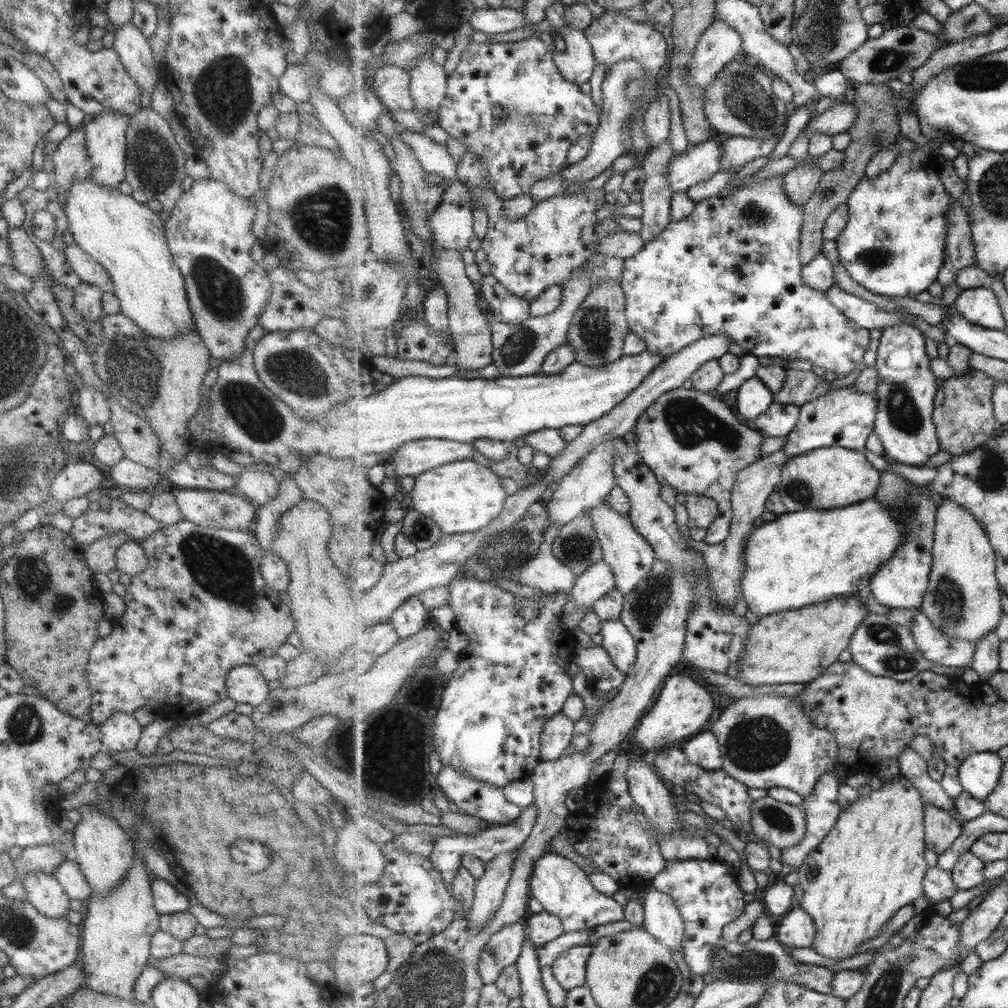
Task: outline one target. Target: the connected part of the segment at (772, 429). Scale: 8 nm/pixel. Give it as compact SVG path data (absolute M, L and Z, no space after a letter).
M773 403L767 412L761 414L759 418L756 418L753 422L753 426L757 430L761 431L766 437L787 437L789 436L800 419L801 407L797 405L787 405L783 403Z

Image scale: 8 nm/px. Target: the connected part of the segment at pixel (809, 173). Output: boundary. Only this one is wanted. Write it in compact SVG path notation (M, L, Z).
M801 162L785 176L782 176L783 188L795 204L804 205L814 196L823 175L825 172L821 168L817 168L815 164Z

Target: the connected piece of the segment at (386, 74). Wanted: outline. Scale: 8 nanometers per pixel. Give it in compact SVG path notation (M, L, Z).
M385 66L370 73L369 86L381 99L381 102L392 110L416 111L410 84L410 72L397 66Z

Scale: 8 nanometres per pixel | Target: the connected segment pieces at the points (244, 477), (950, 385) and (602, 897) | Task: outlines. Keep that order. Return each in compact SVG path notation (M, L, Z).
M249 466L235 480L234 487L241 491L244 498L251 504L255 502L255 504L262 506L275 497L278 483L271 474L259 472L259 470L251 469Z
M969 368L960 375L951 376L943 382L936 396L933 417L941 450L953 456L962 455L983 446L995 435L995 430L999 426L993 400L995 387L997 387L997 380L993 376L973 368Z
M548 852L535 862L531 890L532 896L543 904L547 912L561 918L565 932L594 929L601 924L626 920L626 906L597 890L583 868L555 852Z

